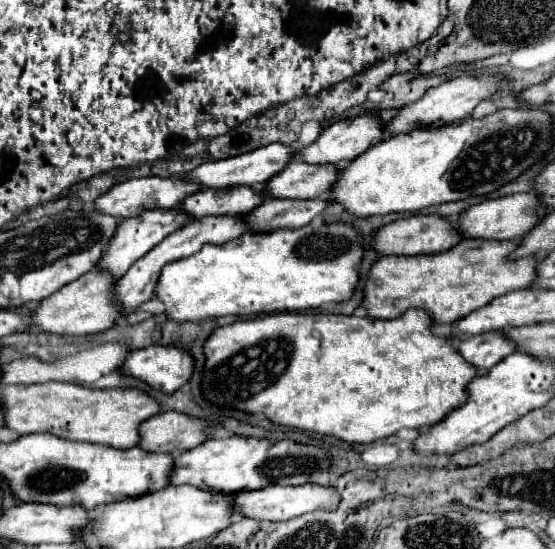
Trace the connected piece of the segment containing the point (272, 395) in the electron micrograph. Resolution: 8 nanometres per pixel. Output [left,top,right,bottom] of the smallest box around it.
[202,309,478,445]

